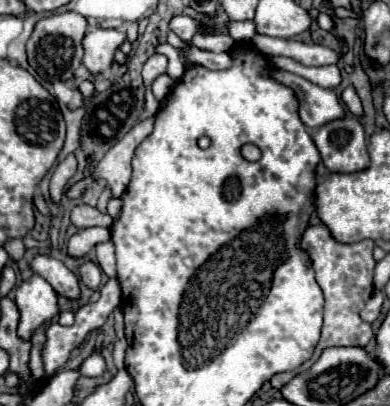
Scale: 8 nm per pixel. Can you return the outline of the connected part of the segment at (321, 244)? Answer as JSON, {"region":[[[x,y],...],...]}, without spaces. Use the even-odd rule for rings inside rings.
{"region":[[[320,224],[320,226],[308,226],[308,230],[302,236],[302,248],[308,252],[308,256],[312,258],[312,266],[316,272],[316,282],[320,284],[326,304],[324,304],[324,326],[322,326],[322,338],[314,350],[314,356],[304,362],[300,368],[292,370],[292,372],[282,372],[276,374],[270,384],[274,388],[284,388],[296,374],[306,372],[322,354],[324,348],[330,346],[366,346],[372,338],[372,328],[370,324],[366,324],[360,318],[360,300],[362,300],[362,308],[366,304],[366,300],[372,296],[374,292],[374,284],[372,284],[372,272],[374,272],[374,258],[372,258],[372,250],[374,250],[374,242],[372,240],[362,240],[356,244],[342,244],[338,240],[332,238],[330,230]]]}

